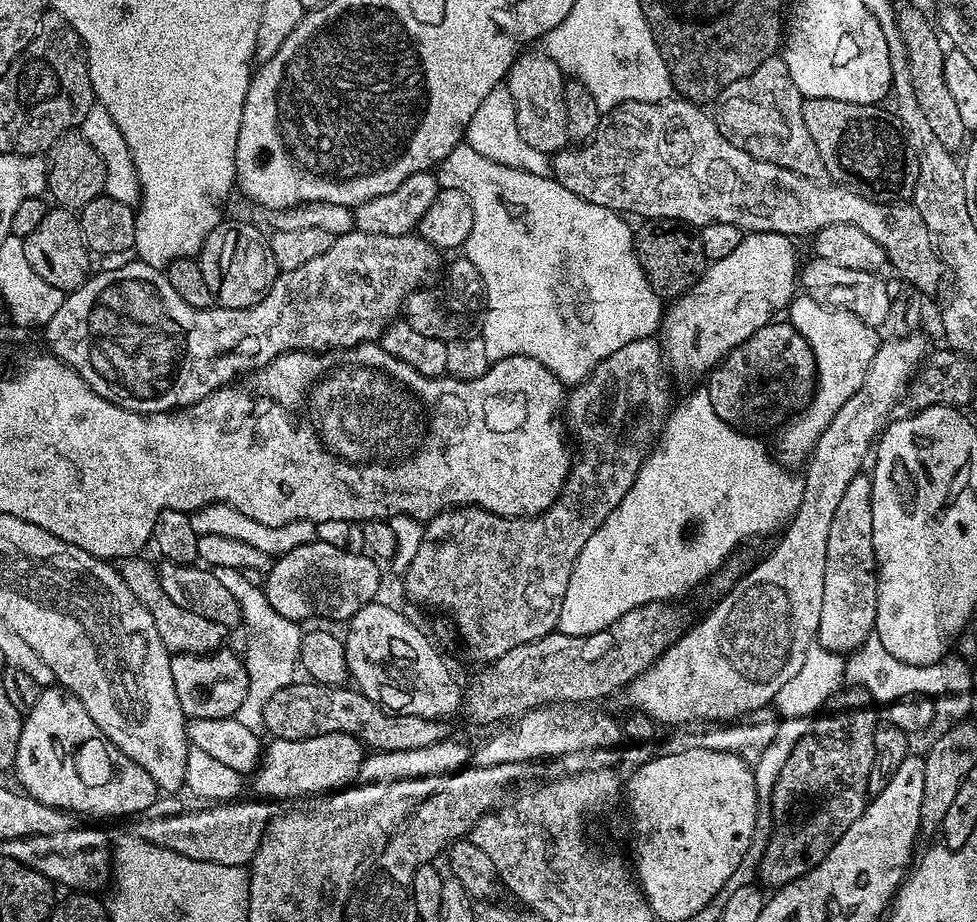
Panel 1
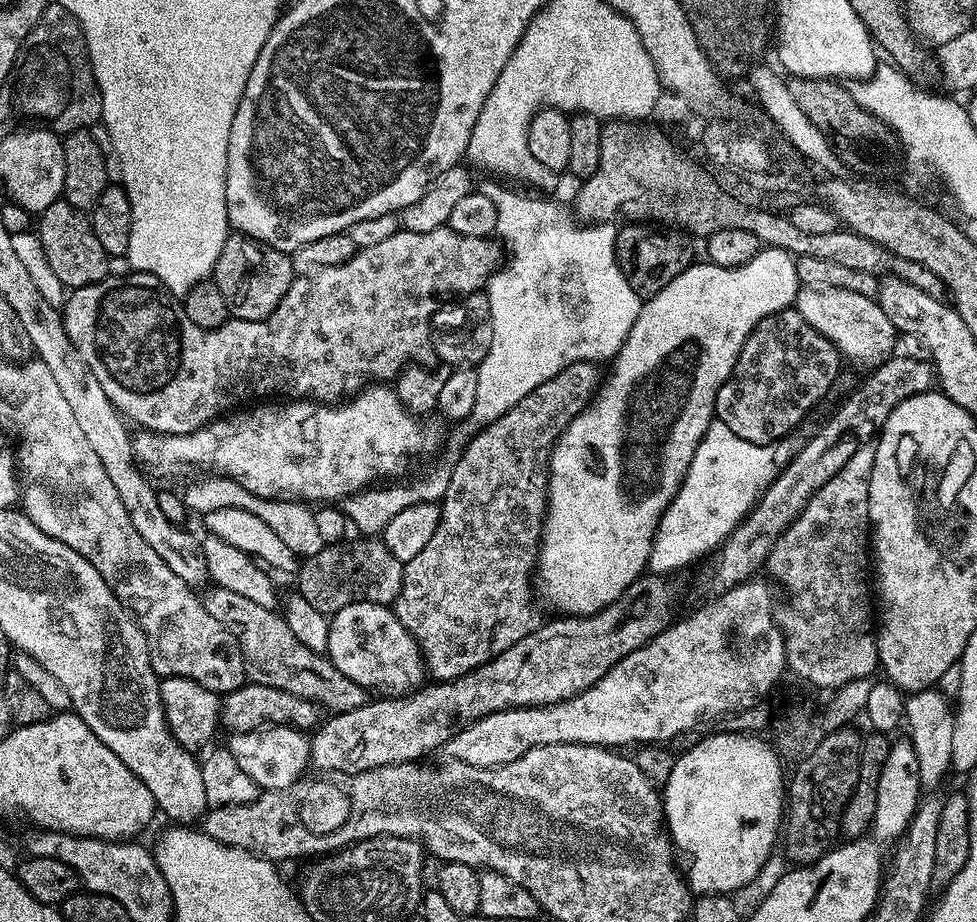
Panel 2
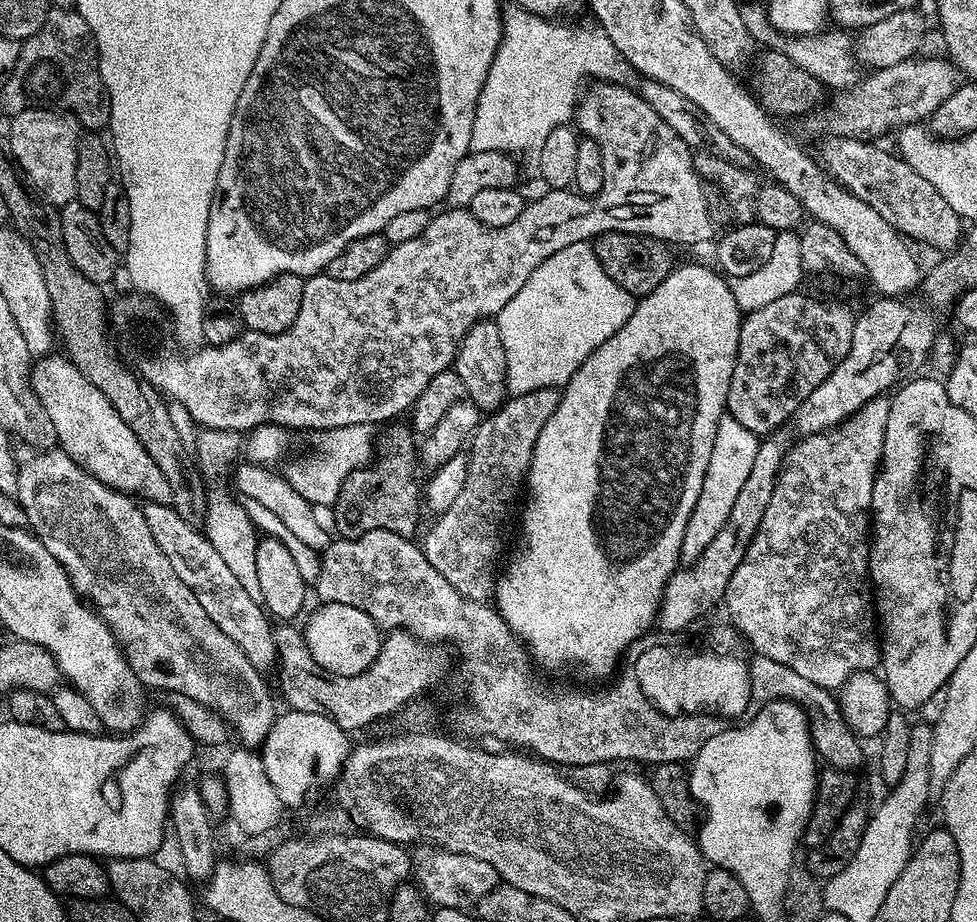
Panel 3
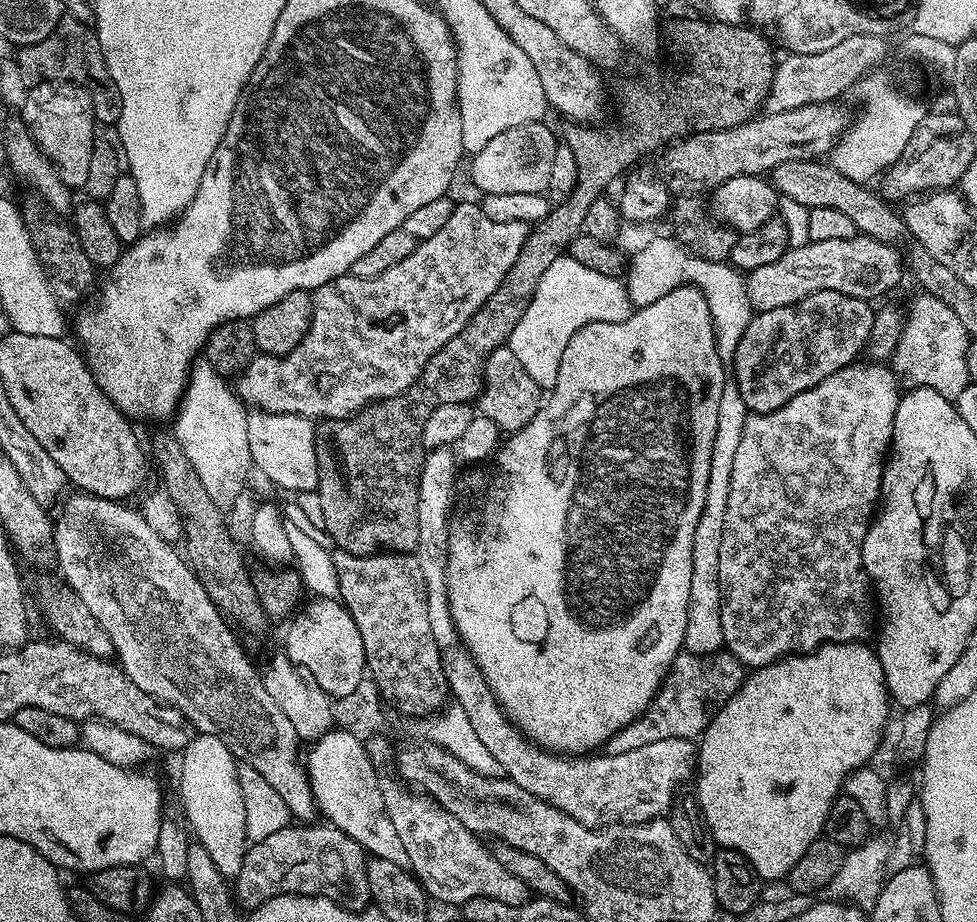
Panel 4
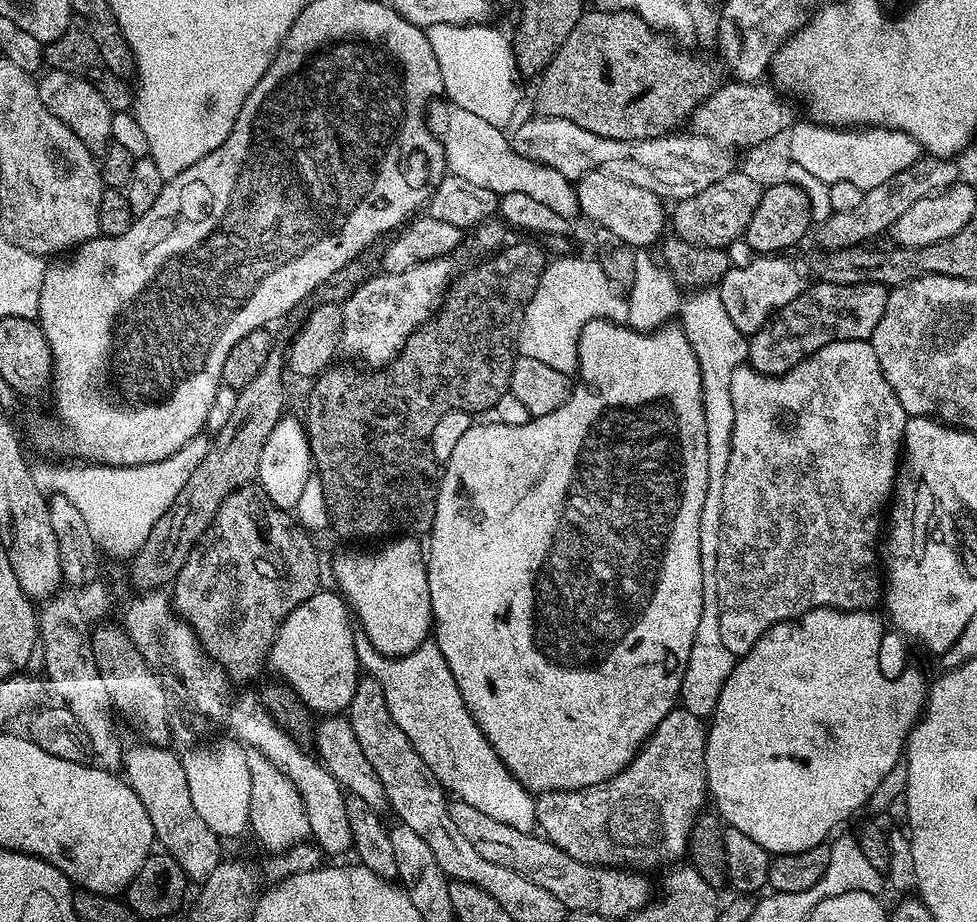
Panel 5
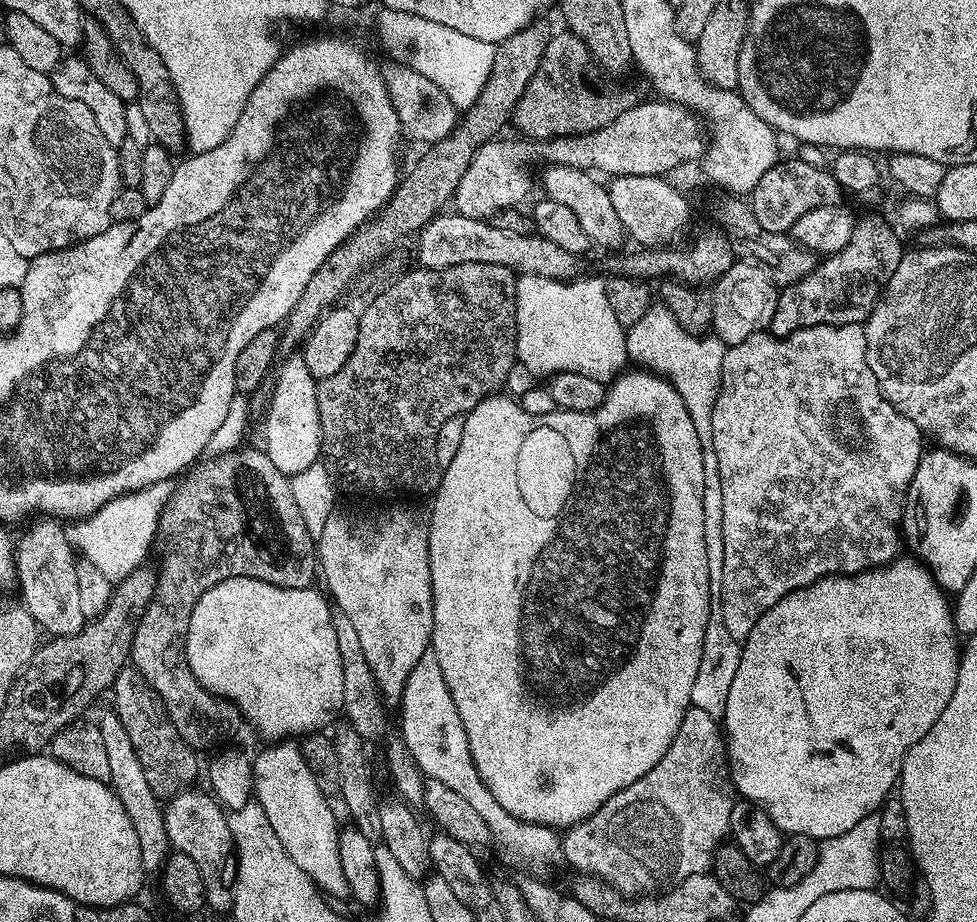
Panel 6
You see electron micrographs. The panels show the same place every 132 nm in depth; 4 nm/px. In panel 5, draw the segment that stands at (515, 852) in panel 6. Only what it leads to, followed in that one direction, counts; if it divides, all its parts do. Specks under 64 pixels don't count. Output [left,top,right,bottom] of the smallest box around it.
[354,636,537,833]

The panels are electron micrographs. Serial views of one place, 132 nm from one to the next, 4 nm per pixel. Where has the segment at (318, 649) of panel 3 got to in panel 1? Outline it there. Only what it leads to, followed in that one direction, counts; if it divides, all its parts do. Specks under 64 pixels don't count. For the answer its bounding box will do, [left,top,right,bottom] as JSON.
[343,602,462,721]

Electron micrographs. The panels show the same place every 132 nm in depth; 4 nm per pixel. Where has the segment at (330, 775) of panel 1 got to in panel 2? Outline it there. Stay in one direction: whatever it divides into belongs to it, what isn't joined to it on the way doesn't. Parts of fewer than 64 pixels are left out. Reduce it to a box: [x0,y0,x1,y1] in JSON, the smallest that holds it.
[311,574,673,774]

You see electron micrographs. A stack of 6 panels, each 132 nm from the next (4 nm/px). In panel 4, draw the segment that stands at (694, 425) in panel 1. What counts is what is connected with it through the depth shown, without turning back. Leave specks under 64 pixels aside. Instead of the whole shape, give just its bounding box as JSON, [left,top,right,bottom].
[684,383,749,656]

